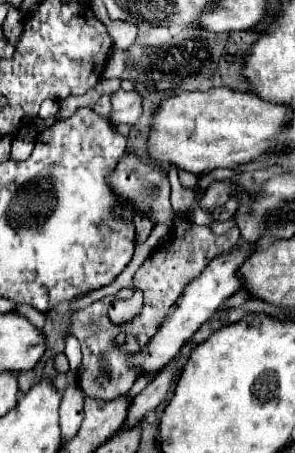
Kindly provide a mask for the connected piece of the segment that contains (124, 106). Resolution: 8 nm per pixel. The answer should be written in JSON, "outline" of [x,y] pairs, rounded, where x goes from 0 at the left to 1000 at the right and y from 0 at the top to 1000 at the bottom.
{"outline":[[[390,201],[376,210],[383,223],[383,245],[369,254],[383,276],[451,276],[471,267],[478,245],[485,245],[485,214],[464,201],[424,205],[424,201]]]}

